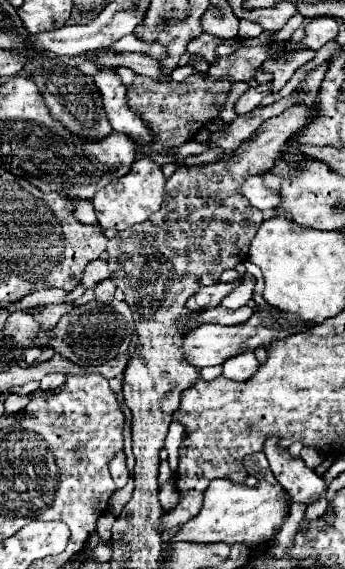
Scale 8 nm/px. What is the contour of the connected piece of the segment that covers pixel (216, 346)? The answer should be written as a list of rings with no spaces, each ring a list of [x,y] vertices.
[[[261,306],[253,312],[253,316],[245,322],[245,324],[239,324],[239,326],[217,326],[217,324],[205,324],[205,326],[199,326],[197,330],[189,332],[185,338],[183,338],[183,352],[185,352],[185,360],[195,366],[197,370],[205,368],[205,366],[217,366],[217,364],[223,364],[227,358],[231,358],[231,354],[239,354],[239,350],[257,350],[259,346],[261,348],[269,348],[273,340],[279,340],[279,338],[287,338],[291,334],[299,334],[311,326],[315,326],[317,322],[305,322],[303,318],[295,316],[295,314],[289,314],[289,312],[283,312],[279,308],[273,308],[273,306]]]

